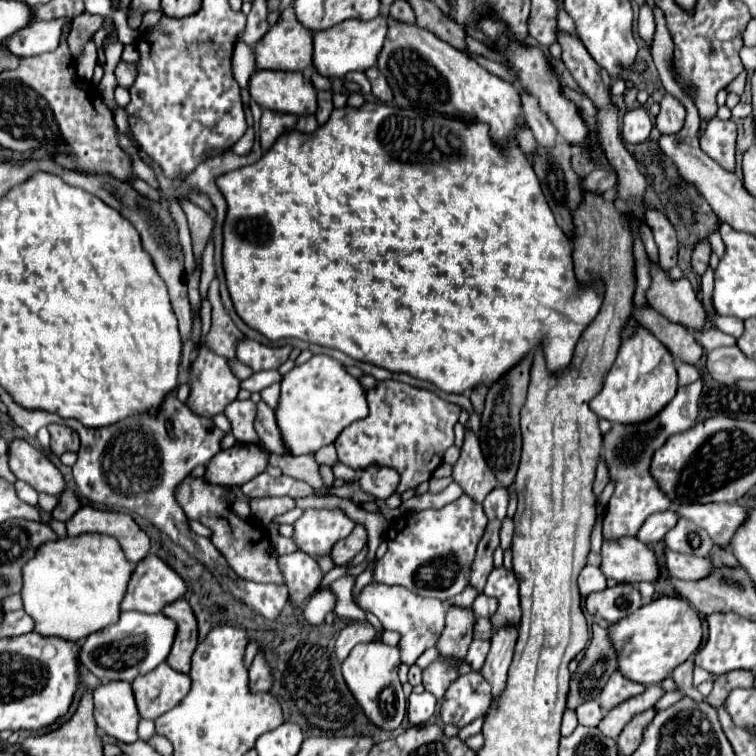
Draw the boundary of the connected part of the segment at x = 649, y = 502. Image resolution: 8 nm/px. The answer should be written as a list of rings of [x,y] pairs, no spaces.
[[[702,381],[678,387],[676,397],[654,417],[640,421],[640,423],[614,423],[608,433],[604,433],[602,441],[602,455],[600,461],[606,463],[612,479],[614,479],[614,493],[608,501],[606,515],[604,515],[604,537],[606,539],[618,539],[624,535],[636,535],[640,525],[646,521],[648,515],[660,513],[670,509],[672,499],[664,495],[660,485],[650,473],[650,463],[654,451],[658,451],[672,435],[688,431],[696,423],[698,415],[698,397],[702,391]]]

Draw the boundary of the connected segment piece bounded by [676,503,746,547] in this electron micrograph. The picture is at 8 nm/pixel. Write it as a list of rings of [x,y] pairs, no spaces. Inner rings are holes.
[[[694,503],[680,505],[676,513],[708,531],[714,545],[728,547],[734,531],[746,519],[746,509],[738,503]]]

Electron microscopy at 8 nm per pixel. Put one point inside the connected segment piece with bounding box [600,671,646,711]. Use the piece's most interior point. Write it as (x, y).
(618, 689)

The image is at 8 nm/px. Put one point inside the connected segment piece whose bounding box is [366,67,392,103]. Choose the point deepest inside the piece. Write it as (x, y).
(380, 88)

